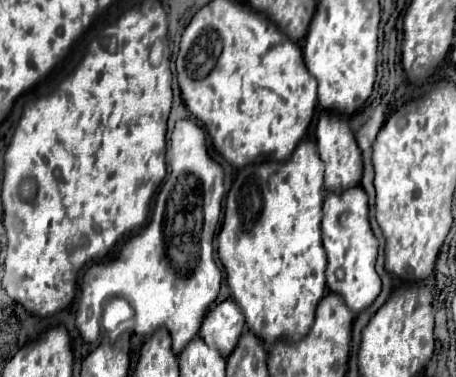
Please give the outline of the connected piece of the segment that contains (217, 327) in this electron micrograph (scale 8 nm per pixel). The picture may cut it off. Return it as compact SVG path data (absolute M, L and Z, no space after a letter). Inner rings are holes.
M225 299L207 313L199 335L209 345L217 347L223 357L227 357L235 349L243 331L245 317L241 313L241 307L233 299Z

